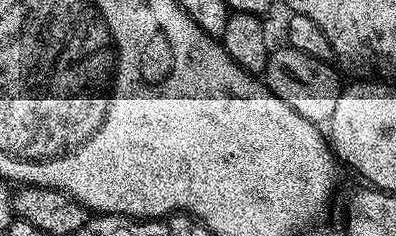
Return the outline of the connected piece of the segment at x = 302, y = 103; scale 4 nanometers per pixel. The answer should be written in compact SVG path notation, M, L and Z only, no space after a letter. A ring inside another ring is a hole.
M273 48L269 52L262 80L269 91L278 95L278 99L282 99L282 103L290 103L290 107L294 107L294 111L298 111L302 119L327 123L334 115L334 107L338 104L338 95L342 88L341 74L335 68L332 70L332 67L329 62L302 55L302 51L297 49Z

